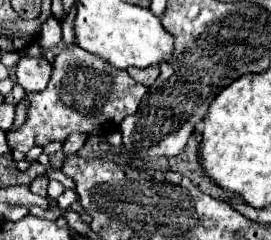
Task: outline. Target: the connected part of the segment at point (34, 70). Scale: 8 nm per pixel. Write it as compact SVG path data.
M22 57L16 65L16 77L18 83L24 87L24 91L44 91L50 81L52 65L44 57Z

